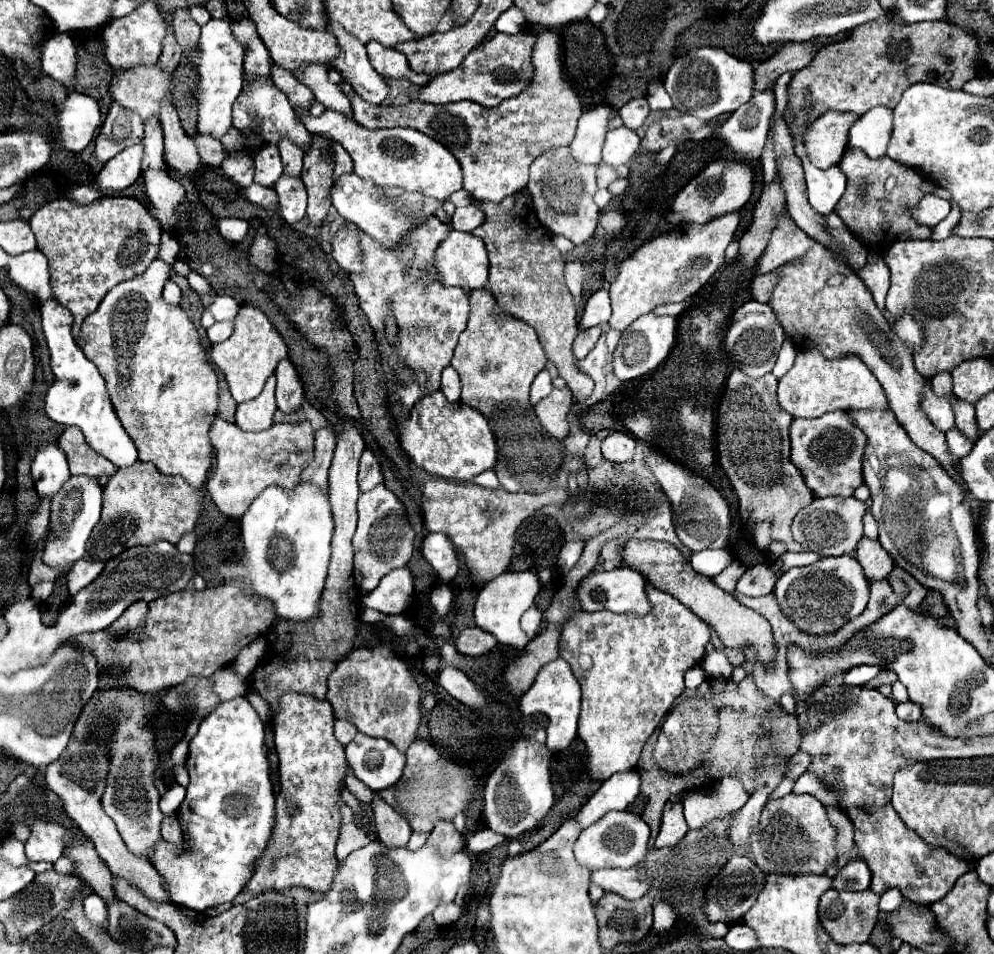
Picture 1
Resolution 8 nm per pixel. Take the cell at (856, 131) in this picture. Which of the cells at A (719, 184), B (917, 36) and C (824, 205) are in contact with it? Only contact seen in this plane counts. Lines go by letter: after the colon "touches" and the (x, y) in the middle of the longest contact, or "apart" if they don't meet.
A: apart
B: touches (877, 106)
C: apart

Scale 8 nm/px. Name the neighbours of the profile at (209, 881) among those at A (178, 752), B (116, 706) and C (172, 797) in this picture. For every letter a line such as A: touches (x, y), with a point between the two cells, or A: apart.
A: touches (187, 753)
B: touches (153, 846)
C: touches (182, 801)

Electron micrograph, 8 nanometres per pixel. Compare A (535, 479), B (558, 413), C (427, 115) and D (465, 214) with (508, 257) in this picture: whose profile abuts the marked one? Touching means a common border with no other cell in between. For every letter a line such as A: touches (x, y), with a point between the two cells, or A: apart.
A: touches (534, 332)
B: touches (571, 392)
C: touches (493, 200)
D: touches (483, 216)

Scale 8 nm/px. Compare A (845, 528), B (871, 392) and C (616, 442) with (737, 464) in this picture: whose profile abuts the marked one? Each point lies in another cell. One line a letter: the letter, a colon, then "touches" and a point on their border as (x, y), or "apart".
A: touches (792, 521)
B: touches (780, 404)
C: apart

